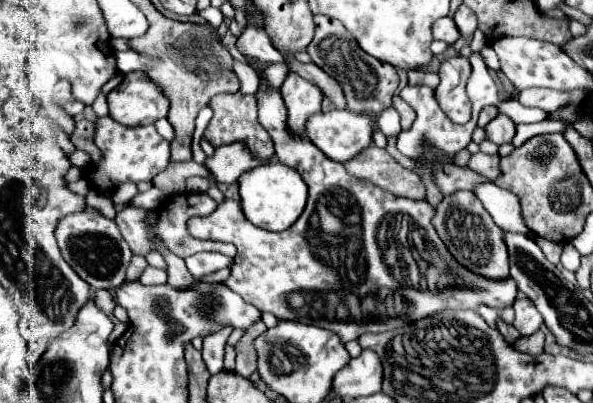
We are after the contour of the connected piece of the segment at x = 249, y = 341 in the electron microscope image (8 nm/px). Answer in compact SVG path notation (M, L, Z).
M263 321L253 323L253 327L249 327L245 331L245 335L239 339L239 343L235 345L235 353L237 353L237 365L235 365L235 373L241 373L243 377L251 377L257 371L257 353L253 349L253 339L263 333L267 327L263 325Z

